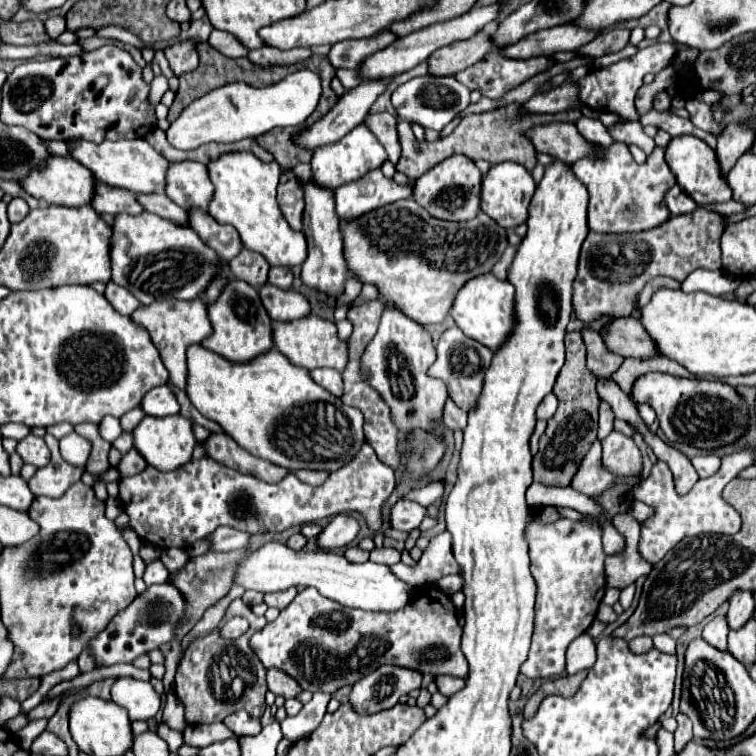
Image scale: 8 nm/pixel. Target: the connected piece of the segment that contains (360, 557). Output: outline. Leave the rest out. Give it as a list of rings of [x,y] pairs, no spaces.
[[[350,545],[346,551],[344,551],[344,557],[350,561],[350,563],[364,563],[368,561],[368,551],[356,547],[356,545]]]

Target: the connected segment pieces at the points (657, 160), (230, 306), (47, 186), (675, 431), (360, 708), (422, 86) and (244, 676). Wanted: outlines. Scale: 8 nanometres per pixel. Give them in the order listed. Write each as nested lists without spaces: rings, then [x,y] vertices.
[[[626,143],[602,149],[604,157],[582,157],[572,165],[574,175],[590,193],[588,227],[598,233],[640,233],[668,221],[672,215],[664,205],[664,193],[676,185],[676,177],[664,159],[666,147],[656,147],[642,165],[632,159]]]
[[[232,279],[228,283],[228,289],[224,289],[218,301],[208,307],[208,317],[214,327],[214,333],[204,341],[204,347],[226,357],[228,361],[248,363],[274,347],[272,345],[272,319],[262,307],[258,291],[240,279]]]
[[[52,155],[20,183],[32,197],[42,197],[48,205],[82,207],[90,205],[92,197],[96,195],[96,181],[92,181],[92,173],[88,173],[88,169],[84,169],[84,165],[80,165],[78,161],[72,161],[72,157]]]
[[[648,373],[636,379],[632,397],[636,399],[636,403],[648,403],[654,407],[660,429],[672,443],[686,443],[698,449],[714,451],[738,441],[748,431],[750,409],[746,405],[746,399],[736,391],[736,387],[722,381]]]
[[[380,665],[380,669],[360,679],[352,693],[350,703],[358,713],[378,713],[398,703],[402,695],[420,689],[422,673],[416,669],[402,669],[402,665]]]
[[[414,77],[406,83],[402,83],[392,93],[392,105],[400,119],[406,119],[410,123],[418,123],[426,129],[444,129],[460,111],[464,111],[470,105],[470,89],[460,85],[456,77]]]
[[[234,599],[224,615],[224,621],[230,621],[232,617],[244,617],[250,623],[250,629],[230,641],[220,635],[220,629],[214,629],[210,635],[196,639],[186,651],[184,657],[176,669],[176,681],[174,691],[184,703],[184,717],[188,725],[196,723],[218,723],[226,715],[236,713],[240,709],[248,711],[252,717],[262,717],[264,713],[264,693],[266,687],[266,669],[260,665],[260,659],[252,653],[250,637],[260,631],[266,625],[266,617],[256,617],[248,605],[244,605],[240,599]]]

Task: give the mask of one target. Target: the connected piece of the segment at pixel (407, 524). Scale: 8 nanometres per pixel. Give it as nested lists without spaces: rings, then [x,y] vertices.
[[[400,499],[390,515],[392,527],[400,529],[400,531],[412,531],[416,529],[422,519],[428,515],[428,509],[422,505],[416,505],[416,501],[408,501],[408,499]]]

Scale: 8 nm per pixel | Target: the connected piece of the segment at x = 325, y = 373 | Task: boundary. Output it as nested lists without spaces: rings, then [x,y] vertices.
[[[314,369],[314,371],[310,371],[310,375],[320,387],[324,387],[326,391],[330,391],[336,397],[342,397],[344,383],[342,383],[342,375],[336,369]]]

